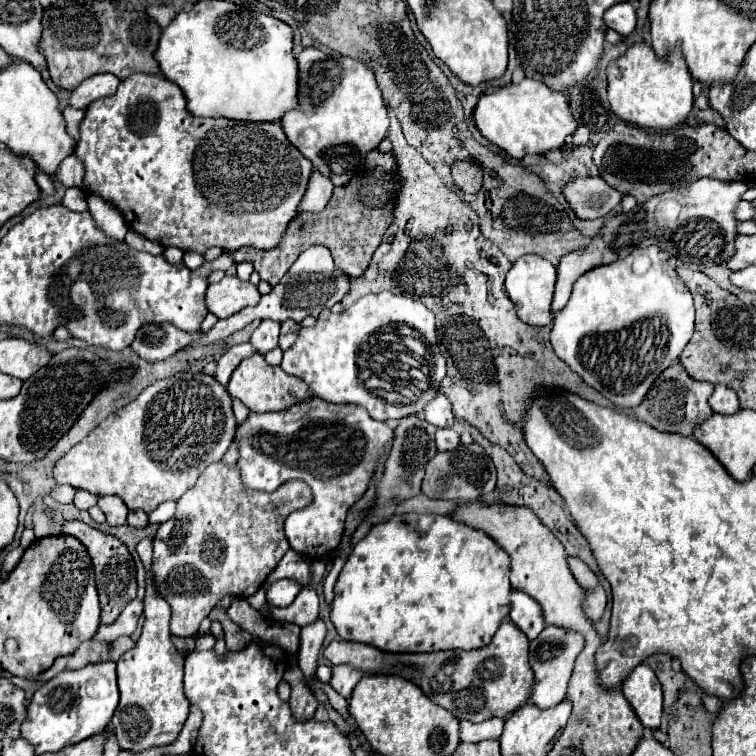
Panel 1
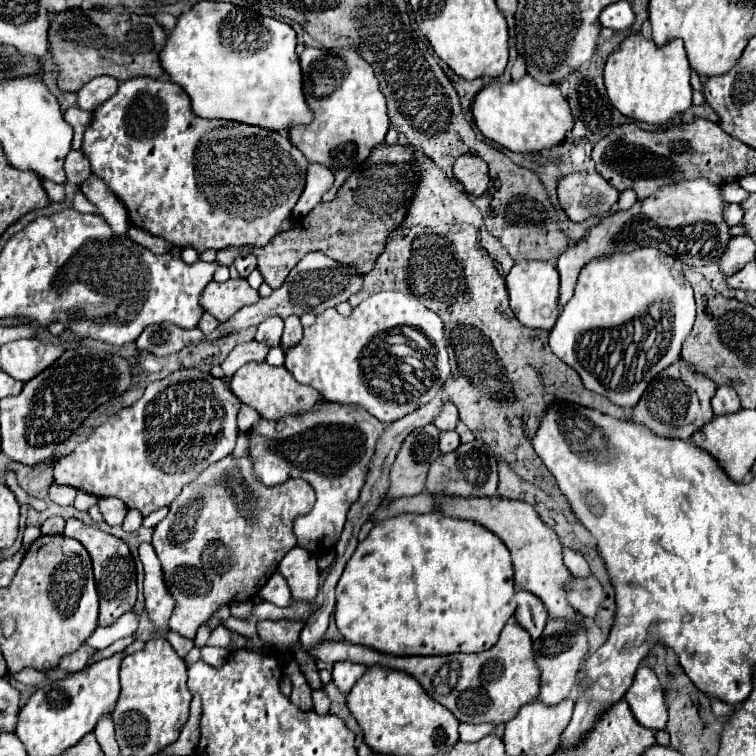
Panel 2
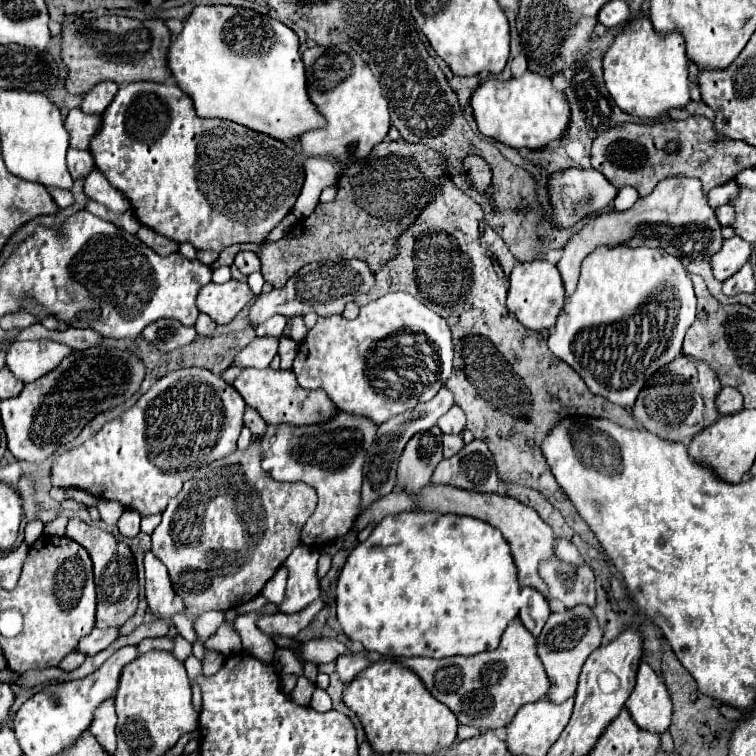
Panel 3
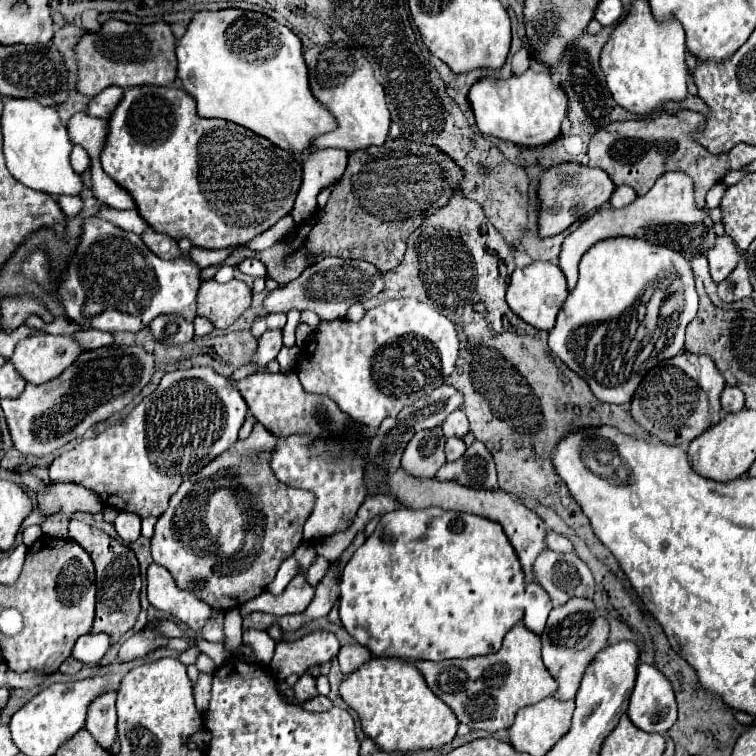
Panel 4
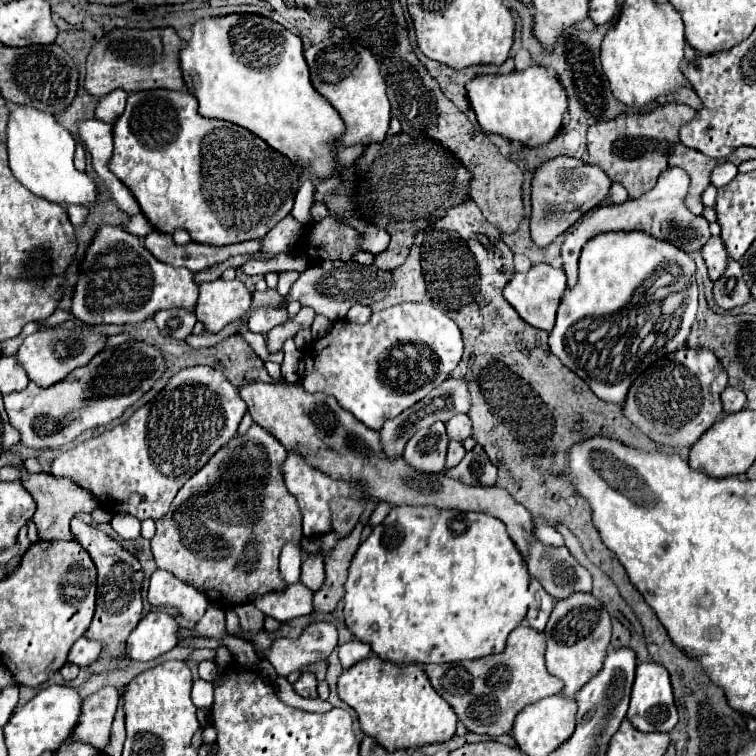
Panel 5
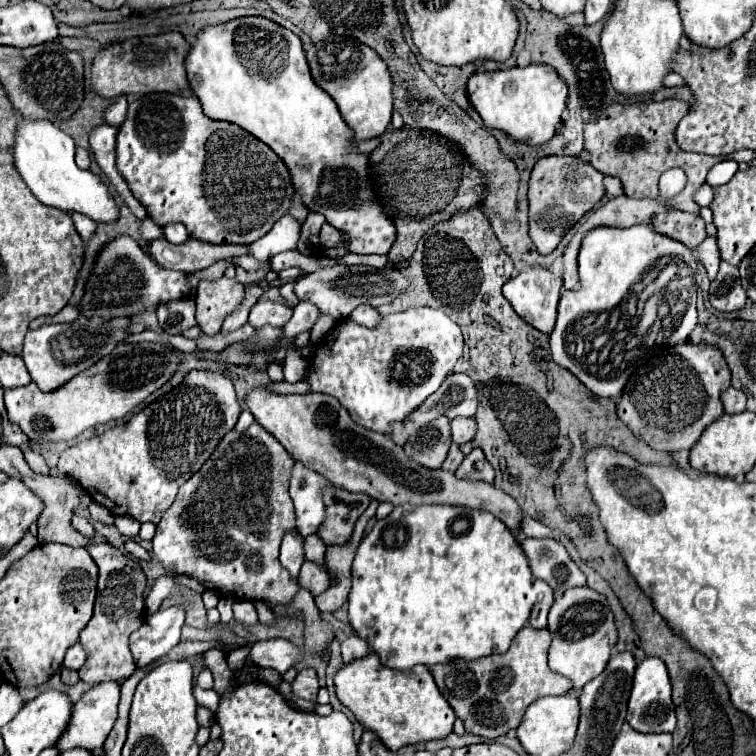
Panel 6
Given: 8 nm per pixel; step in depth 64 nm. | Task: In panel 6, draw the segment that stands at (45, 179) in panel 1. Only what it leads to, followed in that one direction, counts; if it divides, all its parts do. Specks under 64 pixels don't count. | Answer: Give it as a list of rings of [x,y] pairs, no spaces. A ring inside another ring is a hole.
[[[72,214],[72,220],[74,220],[74,224],[76,224],[78,234],[80,234],[84,240],[90,240],[90,238],[94,236],[96,224],[94,224],[90,218],[86,218],[84,214]]]

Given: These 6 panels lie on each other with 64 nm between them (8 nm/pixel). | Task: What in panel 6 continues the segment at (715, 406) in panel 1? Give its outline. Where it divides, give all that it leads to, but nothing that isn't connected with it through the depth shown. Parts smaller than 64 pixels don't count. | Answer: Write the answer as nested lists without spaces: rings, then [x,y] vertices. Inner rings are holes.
[[[728,388],[722,392],[722,404],[728,414],[738,414],[746,410],[746,394],[736,388]]]

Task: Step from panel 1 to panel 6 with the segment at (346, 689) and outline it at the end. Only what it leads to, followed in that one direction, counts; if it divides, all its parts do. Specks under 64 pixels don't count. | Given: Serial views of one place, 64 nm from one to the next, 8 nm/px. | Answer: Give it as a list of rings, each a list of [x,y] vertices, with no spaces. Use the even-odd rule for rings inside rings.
[[[352,634],[350,638],[346,638],[346,640],[342,642],[342,658],[344,658],[344,664],[348,664],[348,662],[352,662],[352,660],[356,660],[356,658],[366,656],[368,650],[370,650],[368,644],[366,644],[360,636]]]

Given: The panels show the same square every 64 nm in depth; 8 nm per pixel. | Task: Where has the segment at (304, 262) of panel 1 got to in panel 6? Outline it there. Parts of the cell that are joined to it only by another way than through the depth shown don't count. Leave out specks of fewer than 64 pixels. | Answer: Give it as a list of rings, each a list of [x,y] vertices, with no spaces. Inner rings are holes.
[[[330,266],[330,268],[318,268],[316,272],[308,274],[306,278],[298,280],[294,284],[294,294],[300,300],[314,302],[322,314],[330,314],[334,320],[344,320],[350,316],[350,312],[360,306],[384,306],[390,304],[400,292],[406,292],[412,286],[412,282],[402,276],[394,268],[372,268],[372,266]]]

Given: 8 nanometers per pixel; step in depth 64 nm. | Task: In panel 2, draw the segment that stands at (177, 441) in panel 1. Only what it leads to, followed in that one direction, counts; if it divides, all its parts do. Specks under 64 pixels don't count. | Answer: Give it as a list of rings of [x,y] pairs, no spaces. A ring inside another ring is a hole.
[[[176,370],[176,372],[172,372],[170,376],[152,382],[152,384],[144,390],[144,394],[142,394],[142,398],[140,398],[138,402],[134,402],[132,406],[128,406],[128,408],[120,410],[118,414],[110,416],[110,418],[108,418],[102,426],[98,426],[82,444],[78,444],[68,456],[56,460],[56,462],[54,462],[54,482],[56,482],[56,484],[64,484],[64,486],[72,486],[72,488],[76,488],[76,490],[94,494],[94,496],[98,496],[98,498],[102,498],[102,496],[120,498],[128,508],[136,508],[136,510],[142,512],[142,516],[148,516],[150,512],[168,506],[168,504],[182,492],[184,484],[192,482],[206,466],[210,466],[210,464],[222,460],[224,456],[232,454],[232,450],[234,450],[234,446],[236,446],[236,438],[238,438],[236,416],[238,416],[240,404],[242,404],[242,402],[238,400],[238,396],[234,396],[234,392],[228,388],[228,384],[226,384],[224,380],[220,380],[220,378],[214,378],[210,372],[206,372],[206,370]]]

